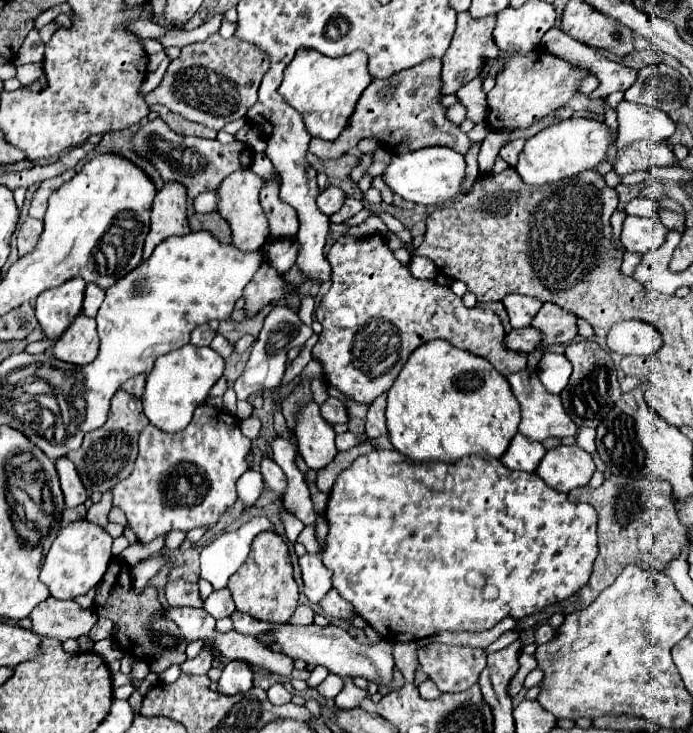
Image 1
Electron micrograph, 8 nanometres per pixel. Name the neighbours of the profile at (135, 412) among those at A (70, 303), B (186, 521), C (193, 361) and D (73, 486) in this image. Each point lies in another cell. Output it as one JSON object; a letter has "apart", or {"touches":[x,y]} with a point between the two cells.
{"A":"apart","B":{"touches":[135,460]},"C":{"touches":[144,411]},"D":{"touches":[77,473]}}

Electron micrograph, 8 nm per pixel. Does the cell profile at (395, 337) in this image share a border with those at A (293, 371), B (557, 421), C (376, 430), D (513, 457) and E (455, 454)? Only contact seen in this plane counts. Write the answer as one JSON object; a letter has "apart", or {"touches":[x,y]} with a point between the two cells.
{"A":{"touches":[314,346]},"B":{"touches":[517,371]},"C":{"touches":[378,396]},"D":"apart","E":{"touches":[455,347]}}

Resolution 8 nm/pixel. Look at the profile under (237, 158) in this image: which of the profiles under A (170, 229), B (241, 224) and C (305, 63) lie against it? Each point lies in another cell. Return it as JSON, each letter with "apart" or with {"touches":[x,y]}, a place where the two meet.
{"A":{"touches":[179,183]},"B":{"touches":[230,173]},"C":"apart"}

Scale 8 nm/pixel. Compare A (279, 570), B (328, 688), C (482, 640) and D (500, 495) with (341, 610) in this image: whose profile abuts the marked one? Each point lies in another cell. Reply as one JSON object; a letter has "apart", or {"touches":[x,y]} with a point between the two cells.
{"A":"apart","B":"apart","C":"apart","D":{"touches":[345,599]}}

